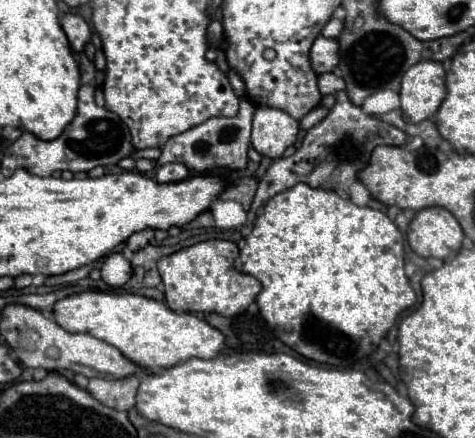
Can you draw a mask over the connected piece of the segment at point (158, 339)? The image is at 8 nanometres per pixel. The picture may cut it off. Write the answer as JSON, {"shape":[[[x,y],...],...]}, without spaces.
{"shape":[[[82,292],[56,302],[52,316],[64,330],[92,334],[118,348],[130,362],[150,370],[164,370],[190,358],[214,358],[222,352],[226,340],[206,320],[188,312],[172,312],[166,304],[140,294]]]}

